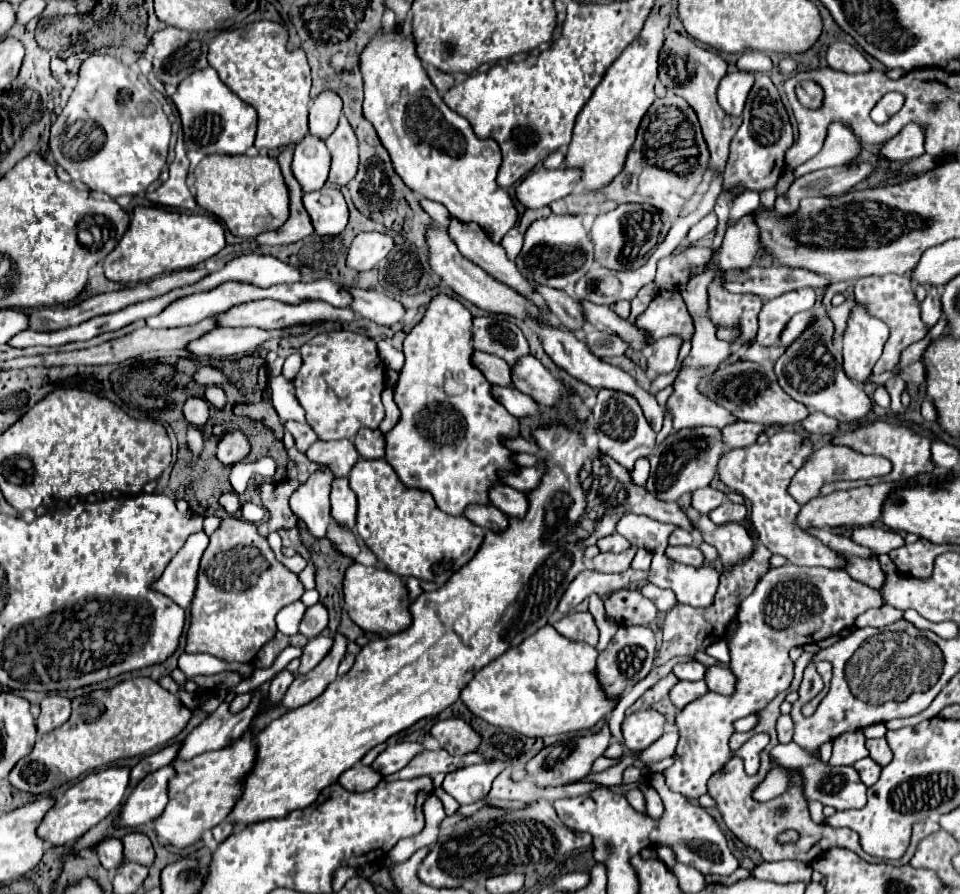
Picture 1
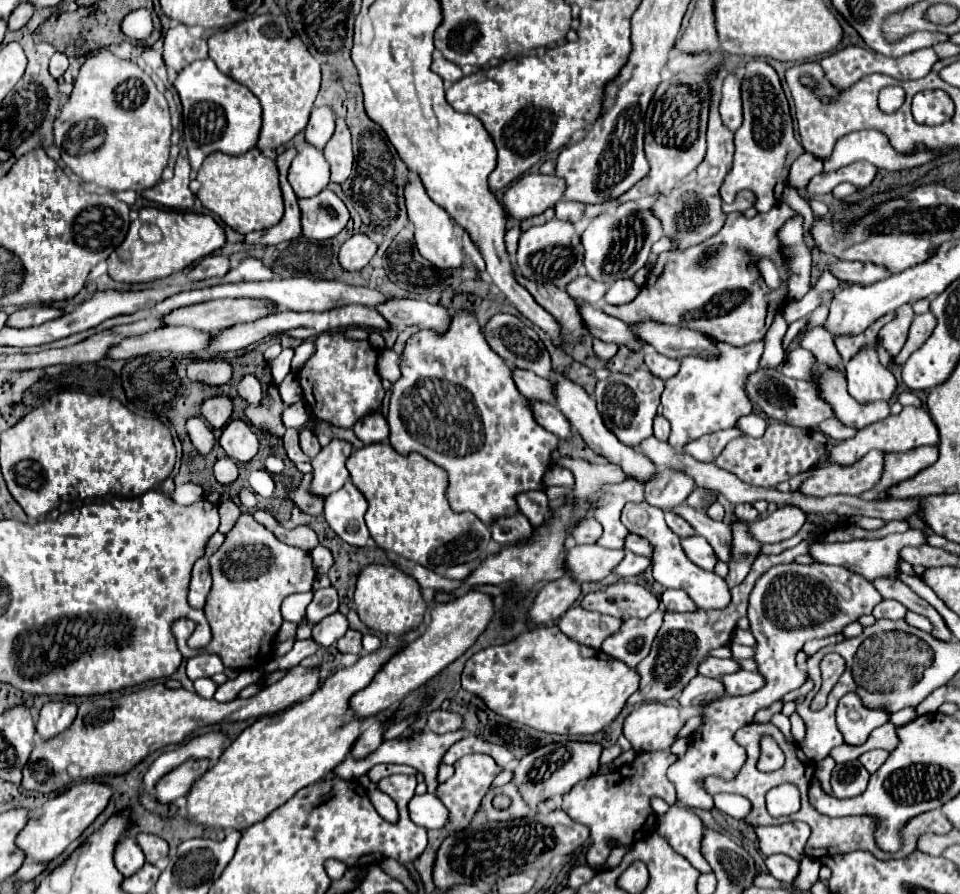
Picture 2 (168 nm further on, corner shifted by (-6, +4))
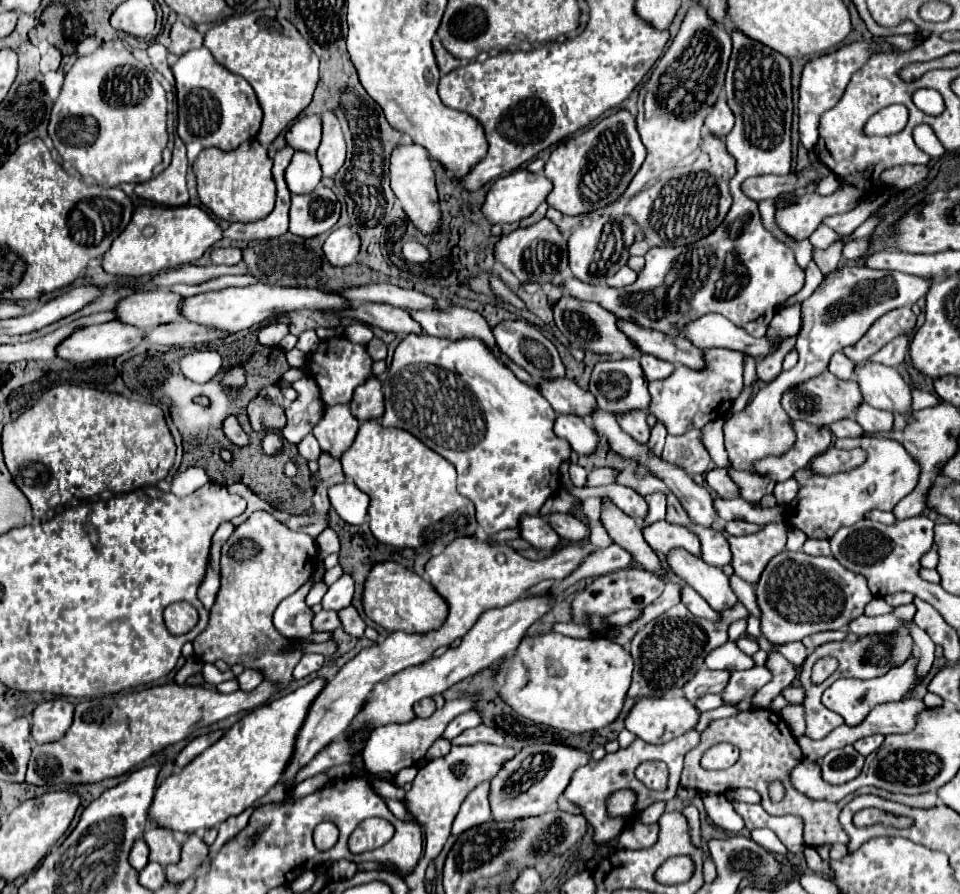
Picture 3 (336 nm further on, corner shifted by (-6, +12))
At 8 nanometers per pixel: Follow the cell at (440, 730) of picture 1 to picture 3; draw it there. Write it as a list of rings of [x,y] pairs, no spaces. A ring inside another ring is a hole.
[[[424,698],[424,700],[420,700],[418,704],[414,704],[414,712],[416,712],[416,716],[420,716],[420,718],[432,716],[434,710],[436,710],[436,704],[434,704],[432,698]]]

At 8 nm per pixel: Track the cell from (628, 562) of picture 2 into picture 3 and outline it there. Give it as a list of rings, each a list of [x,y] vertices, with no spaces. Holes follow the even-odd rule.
[[[618,544],[608,546],[608,548],[600,548],[600,552],[592,552],[576,572],[572,572],[572,576],[566,578],[566,584],[574,584],[582,578],[596,578],[602,574],[610,574],[614,570],[622,570],[626,566],[632,564],[632,556],[630,552],[624,552],[624,548],[620,548]]]

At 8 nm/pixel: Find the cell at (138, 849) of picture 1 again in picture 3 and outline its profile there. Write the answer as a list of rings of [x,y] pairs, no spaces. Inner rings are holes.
[[[154,828],[144,832],[144,842],[150,848],[150,860],[162,866],[178,862],[180,844],[172,838],[172,830],[168,828]]]

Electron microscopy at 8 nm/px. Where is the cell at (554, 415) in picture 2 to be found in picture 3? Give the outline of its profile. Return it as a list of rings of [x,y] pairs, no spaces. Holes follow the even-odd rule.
[[[558,414],[554,420],[554,432],[568,440],[578,454],[590,454],[598,444],[598,434],[576,414]]]

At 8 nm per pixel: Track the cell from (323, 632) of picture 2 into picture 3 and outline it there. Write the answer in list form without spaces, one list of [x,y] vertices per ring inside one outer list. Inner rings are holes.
[[[342,576],[338,582],[334,582],[328,592],[322,598],[322,608],[324,610],[342,610],[352,602],[352,594],[354,594],[354,580],[350,576]]]

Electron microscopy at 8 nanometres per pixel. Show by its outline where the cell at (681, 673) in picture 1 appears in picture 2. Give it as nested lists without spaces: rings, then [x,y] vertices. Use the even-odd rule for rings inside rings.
[[[708,658],[704,660],[704,664],[700,664],[700,674],[708,676],[708,678],[722,678],[726,674],[734,674],[740,670],[740,664],[734,658]]]

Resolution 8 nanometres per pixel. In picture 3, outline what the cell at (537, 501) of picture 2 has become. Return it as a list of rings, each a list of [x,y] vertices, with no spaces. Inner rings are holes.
[[[552,512],[552,514],[548,514],[546,520],[562,538],[566,538],[570,542],[582,542],[590,534],[590,528],[584,522],[580,522],[578,518],[574,518],[572,514]]]

